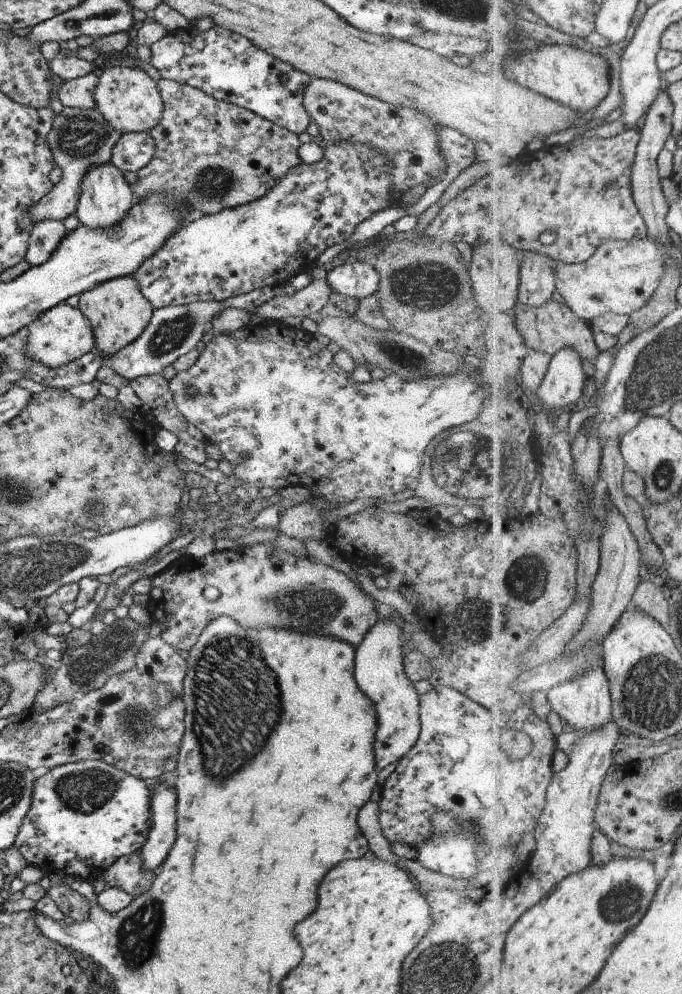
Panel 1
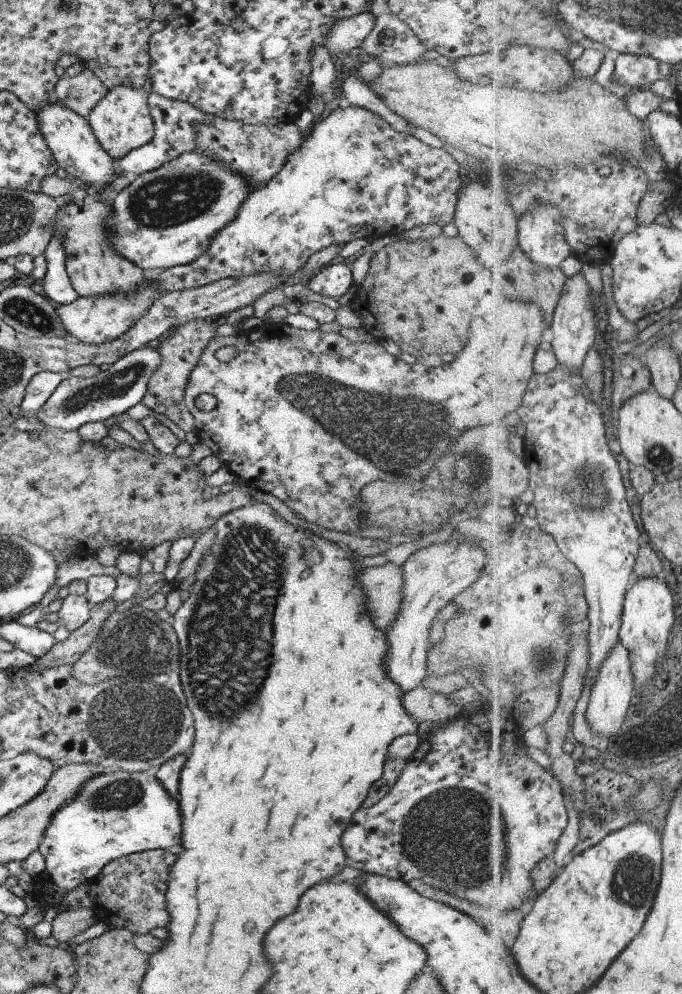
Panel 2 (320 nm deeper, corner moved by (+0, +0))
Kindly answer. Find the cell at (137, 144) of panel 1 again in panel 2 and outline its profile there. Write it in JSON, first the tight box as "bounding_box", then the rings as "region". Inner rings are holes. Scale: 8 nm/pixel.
{"bounding_box":[114,91,211,176],"region":[[[153,91],[147,92],[146,105],[151,122],[154,123],[154,133],[151,140],[139,148],[130,150],[126,155],[114,162],[116,170],[128,176],[137,176],[150,170],[155,170],[180,154],[195,151],[195,137],[198,132],[198,125],[205,123],[208,120],[208,116],[211,116],[206,112],[200,111],[190,102],[171,100]]]}

